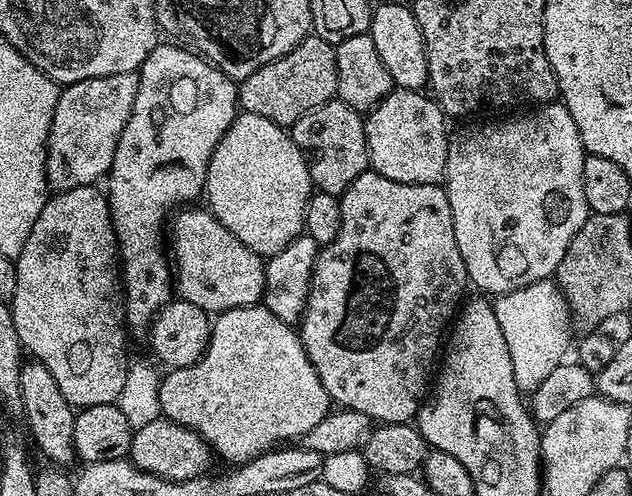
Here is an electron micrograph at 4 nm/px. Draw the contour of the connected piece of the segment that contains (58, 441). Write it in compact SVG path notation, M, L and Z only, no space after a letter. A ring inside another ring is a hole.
M35 361L25 362L20 369L20 388L24 402L22 418L28 422L28 431L32 434L37 449L48 458L45 460L53 464L75 464L77 462L74 449L76 411L72 404L66 401L66 397L62 397L62 389L58 389L58 381L54 381L50 369L46 369L46 365Z

